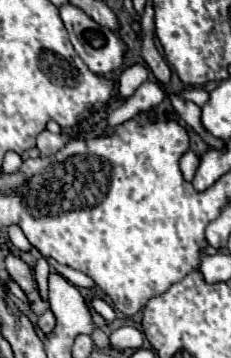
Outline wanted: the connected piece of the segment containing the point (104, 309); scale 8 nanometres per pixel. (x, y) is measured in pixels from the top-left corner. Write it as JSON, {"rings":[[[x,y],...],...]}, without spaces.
{"rings":[[[92,298],[92,308],[106,320],[114,320],[116,314],[114,314],[114,308],[110,304],[104,302],[104,298]]]}

